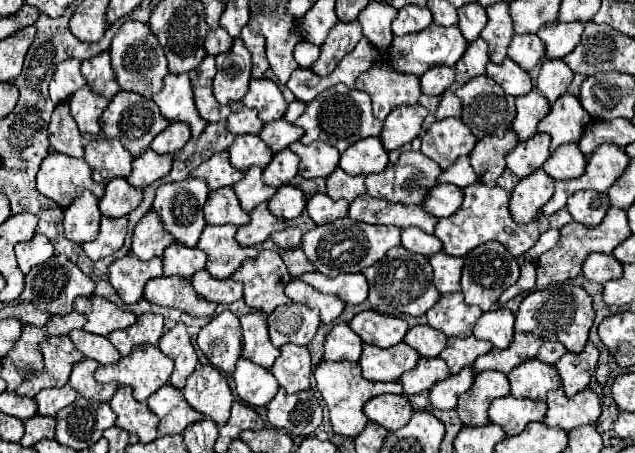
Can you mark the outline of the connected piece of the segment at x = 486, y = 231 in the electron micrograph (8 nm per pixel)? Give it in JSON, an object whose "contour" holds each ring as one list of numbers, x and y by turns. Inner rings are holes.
{"contour":[[474,183,474,185,464,189,464,203,460,205,460,209,454,215,438,221,434,235,442,241,444,251,448,255,454,255,454,257,464,257,470,249,486,243,490,239,502,241,506,247,514,247,514,251,518,253,518,255,514,253,514,257,520,257,548,229,548,219,544,215,538,215,538,223,530,223,530,225,518,227,512,221,512,217,510,217,508,201,510,201,510,195,502,187,498,187,498,185,490,187,486,183],[506,227,510,227,510,229,514,227,514,235,506,233]]}

